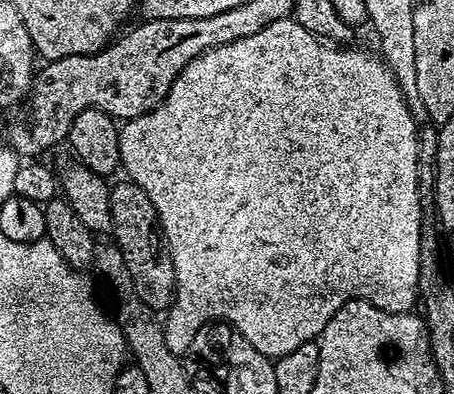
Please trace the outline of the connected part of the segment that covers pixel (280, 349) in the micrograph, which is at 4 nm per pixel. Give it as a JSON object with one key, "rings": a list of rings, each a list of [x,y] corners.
{"rings":[[[293,20],[274,22],[265,28],[261,28],[261,32],[253,32],[253,36],[245,36],[241,40],[233,40],[233,44],[217,46],[215,49],[207,50],[201,56],[197,56],[180,72],[177,80],[173,80],[171,90],[161,104],[157,104],[153,109],[141,116],[126,119],[119,126],[119,164],[122,173],[127,173],[124,175],[130,181],[135,182],[137,188],[141,188],[141,192],[145,192],[145,196],[149,196],[149,200],[153,200],[153,208],[159,217],[159,229],[163,231],[163,240],[166,242],[167,251],[173,260],[175,300],[166,311],[165,317],[167,317],[167,322],[165,318],[165,321],[162,323],[165,344],[169,344],[169,352],[180,356],[186,355],[193,336],[197,336],[200,328],[212,320],[218,320],[232,326],[241,336],[245,336],[245,340],[249,340],[249,344],[253,344],[253,348],[257,348],[257,352],[261,352],[267,358],[274,360],[285,356],[285,352],[293,352],[293,348],[301,348],[301,344],[316,341],[322,335],[325,324],[329,324],[332,316],[346,302],[352,302],[354,298],[360,298],[362,302],[368,302],[385,312],[393,312],[394,314],[411,312],[416,309],[417,299],[419,298],[421,236],[423,235],[425,225],[423,202],[419,199],[421,191],[419,189],[419,130],[417,129],[417,119],[412,116],[409,104],[406,98],[403,97],[393,72],[383,63],[383,59],[379,57],[378,53],[371,51],[370,54],[367,50],[347,49],[351,48],[340,48],[335,44],[328,45],[326,41],[315,38],[309,32],[305,32],[305,28],[301,28],[301,24],[297,24]]]}

